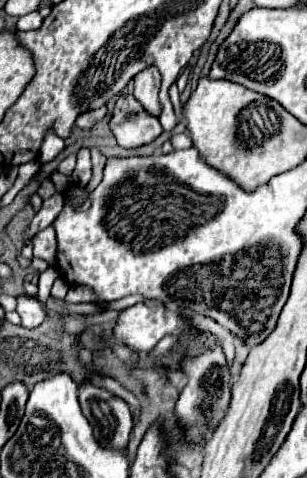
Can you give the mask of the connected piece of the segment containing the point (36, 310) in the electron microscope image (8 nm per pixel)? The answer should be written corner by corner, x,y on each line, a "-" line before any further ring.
16,296
16,312
20,314
22,318
22,326
28,326
28,328
34,328
34,326
40,326
46,318
40,302
36,298
30,298
30,296

